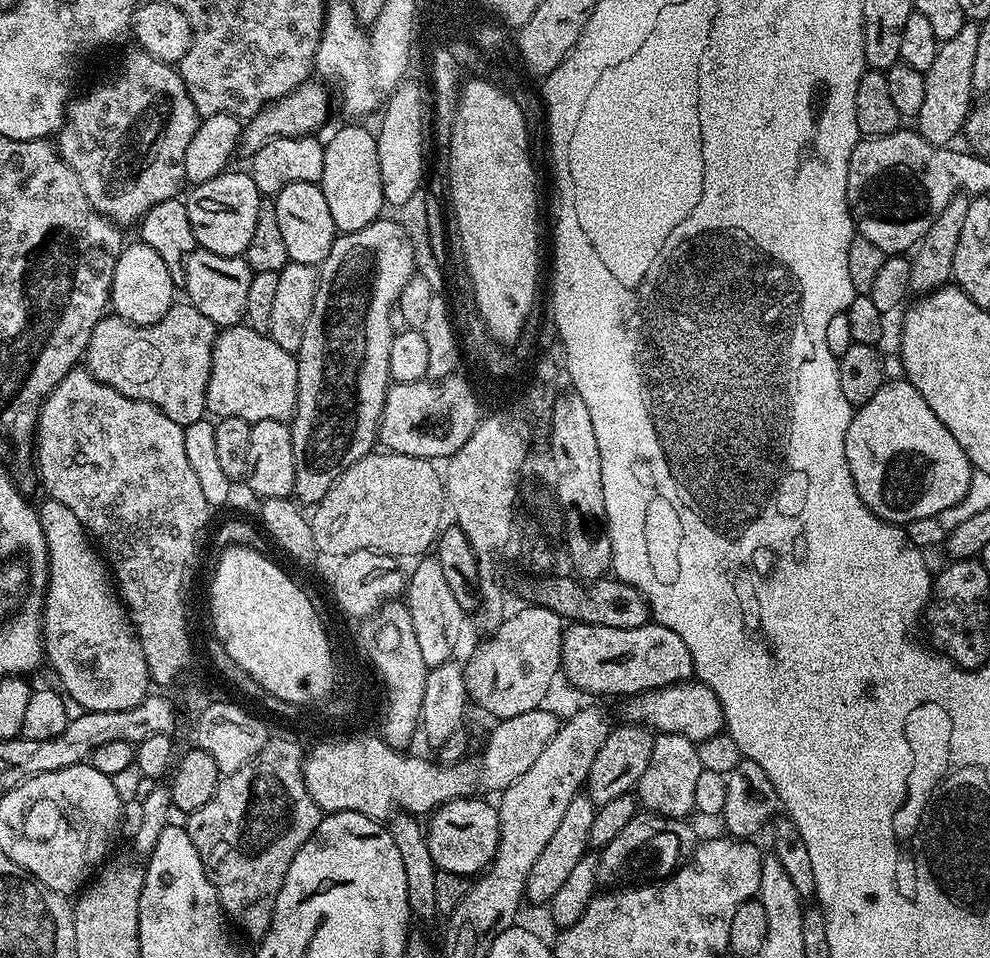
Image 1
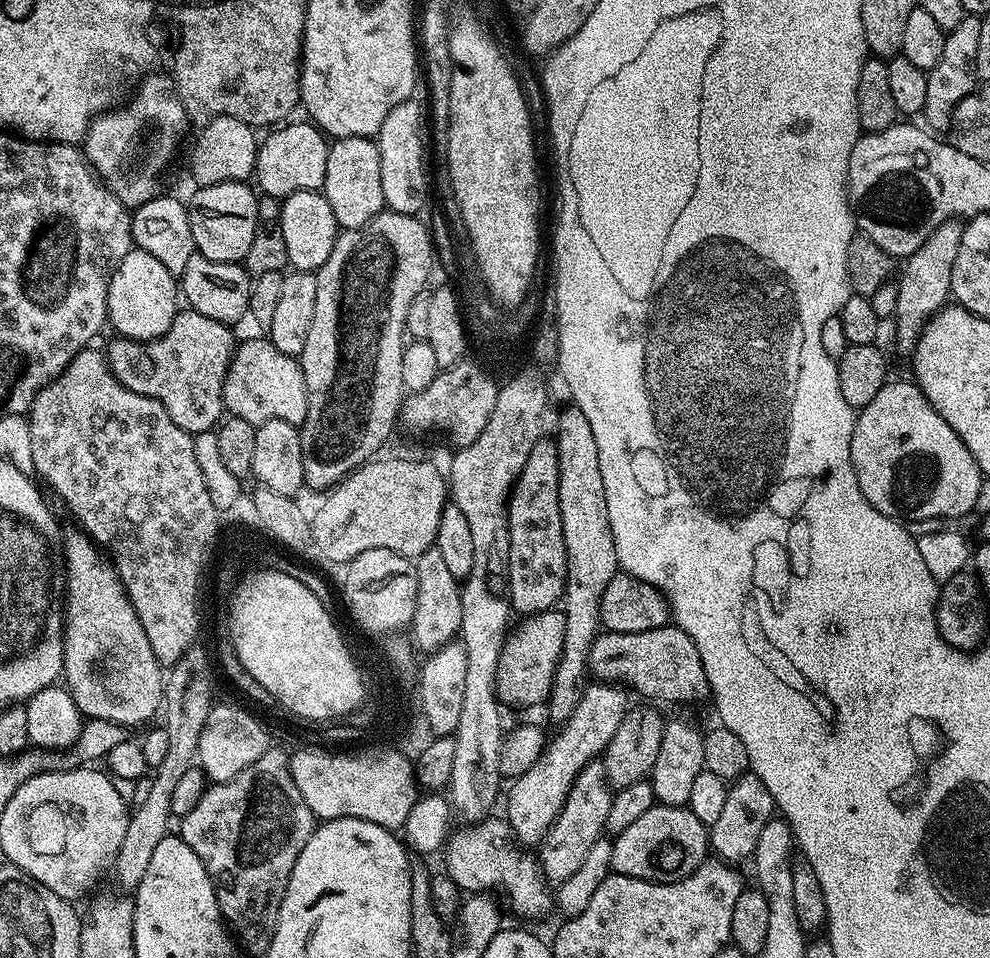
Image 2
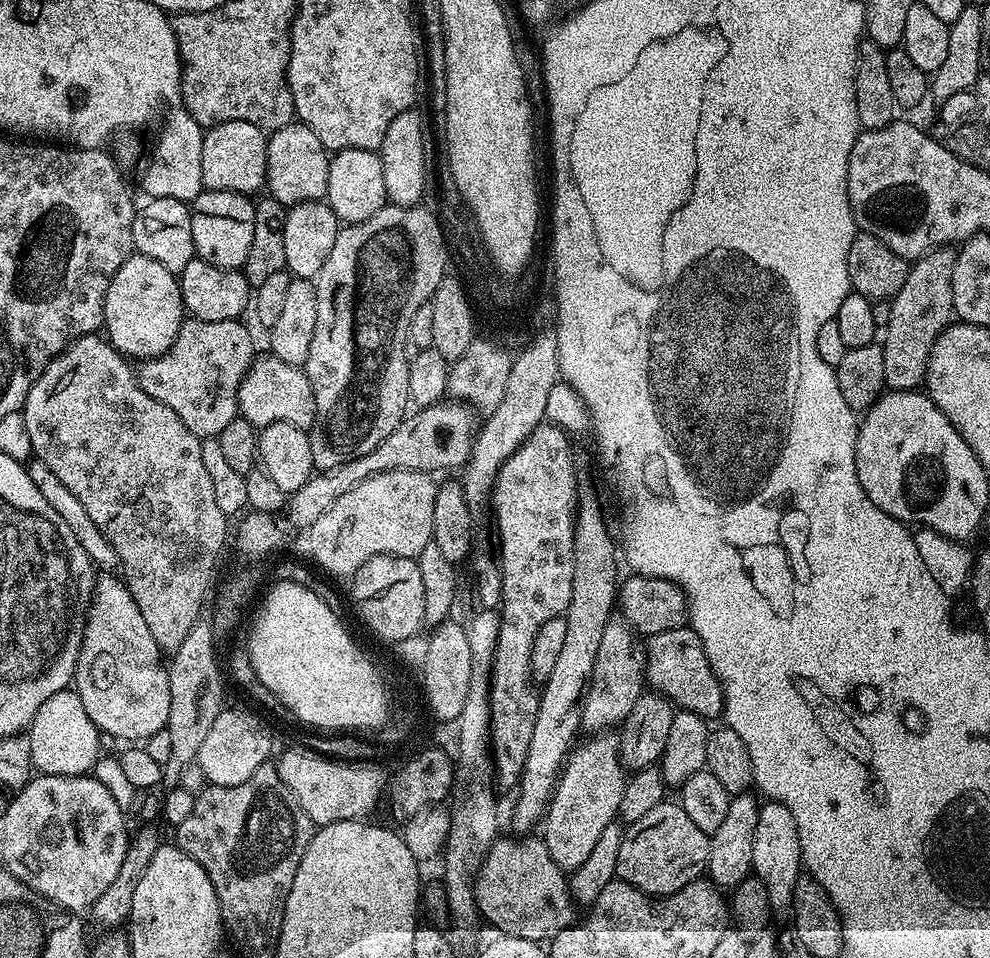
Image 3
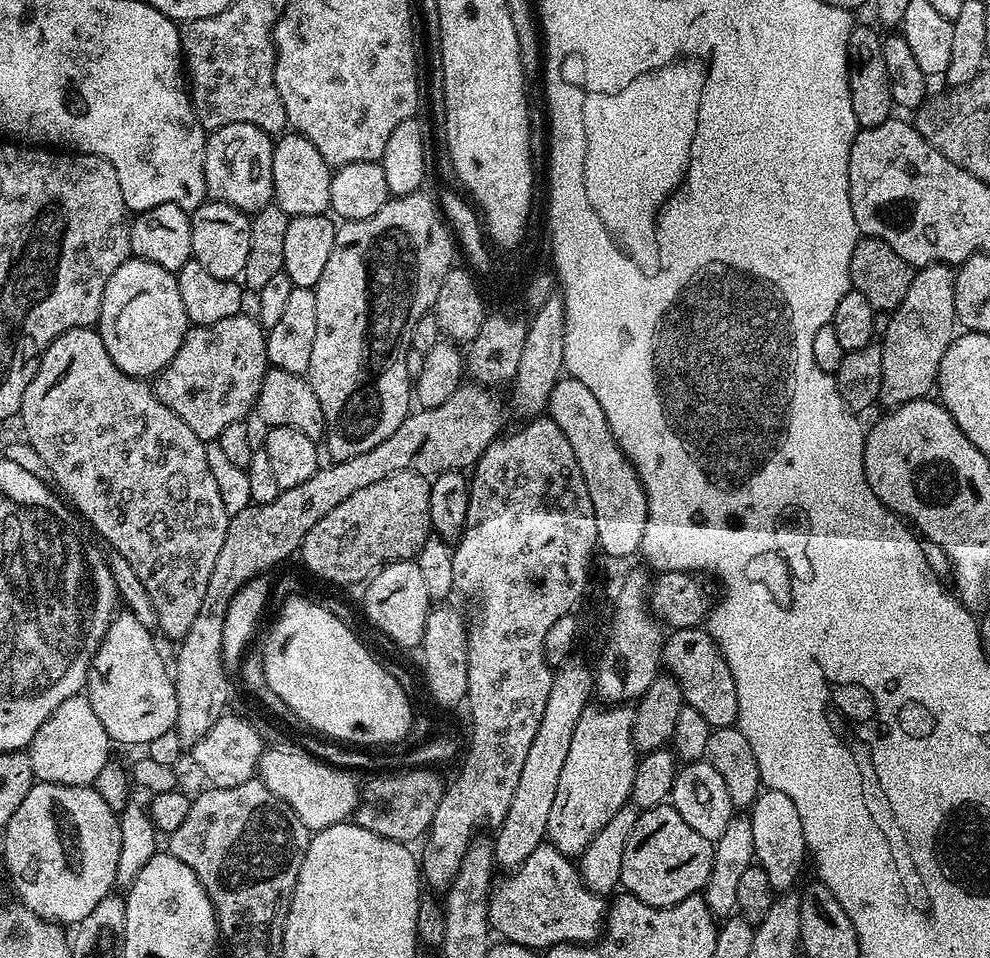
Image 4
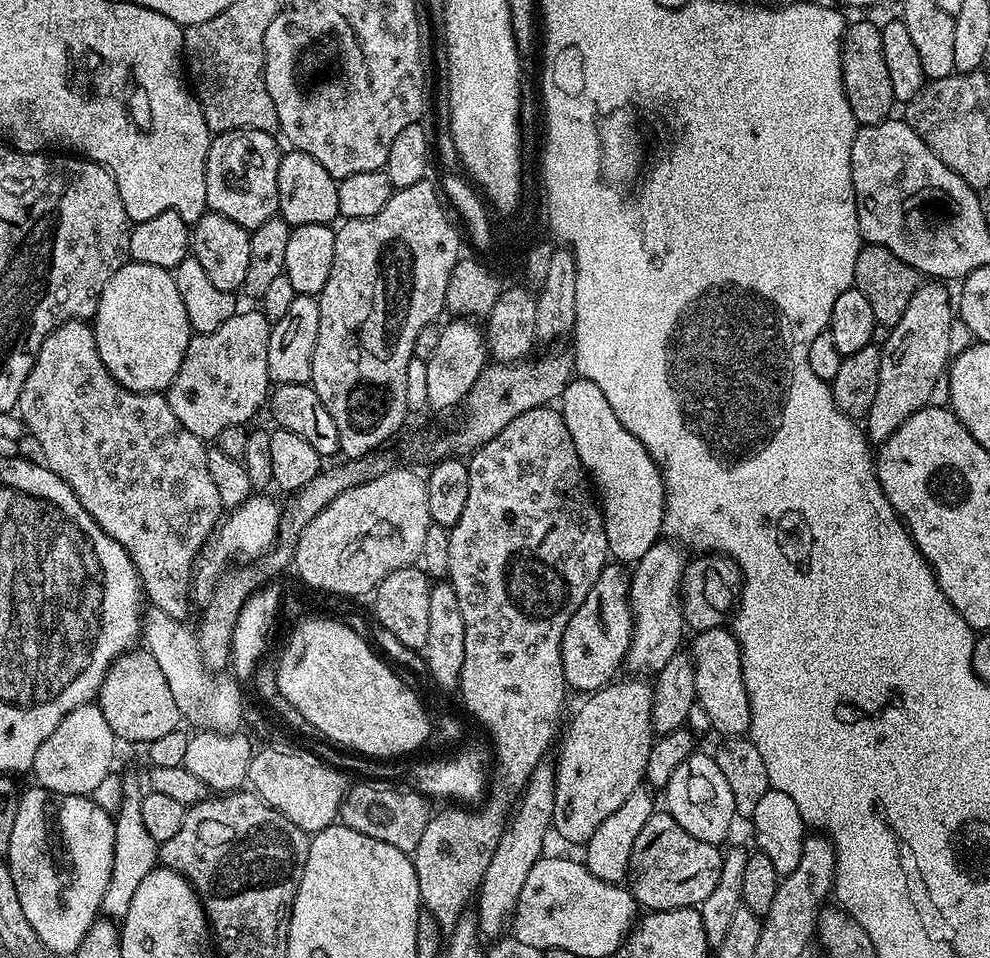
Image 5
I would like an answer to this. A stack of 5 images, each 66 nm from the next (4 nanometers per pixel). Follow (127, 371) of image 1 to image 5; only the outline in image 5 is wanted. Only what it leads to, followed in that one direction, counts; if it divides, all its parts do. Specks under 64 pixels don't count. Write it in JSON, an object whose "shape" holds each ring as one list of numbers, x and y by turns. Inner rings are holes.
{"shape":[[237,311,218,330,193,335,186,358,178,366,174,382,166,389,168,405,190,434,205,442,215,441,226,426,247,425,270,400,266,350,270,350,272,324,263,311]]}

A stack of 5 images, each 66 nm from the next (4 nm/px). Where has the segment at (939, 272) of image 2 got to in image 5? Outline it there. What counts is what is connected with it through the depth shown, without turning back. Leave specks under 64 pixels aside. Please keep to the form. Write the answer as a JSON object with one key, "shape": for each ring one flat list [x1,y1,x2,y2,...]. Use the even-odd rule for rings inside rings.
{"shape":[[924,282,910,298,906,310,902,310,902,318,889,327,889,338,880,348,882,370,878,370,878,391,874,393,874,406,870,406,866,417,866,435,869,441,882,442,906,422,920,408,929,407,934,386,945,375,953,355,950,350,950,326,954,323,954,300,948,297,943,283]]}

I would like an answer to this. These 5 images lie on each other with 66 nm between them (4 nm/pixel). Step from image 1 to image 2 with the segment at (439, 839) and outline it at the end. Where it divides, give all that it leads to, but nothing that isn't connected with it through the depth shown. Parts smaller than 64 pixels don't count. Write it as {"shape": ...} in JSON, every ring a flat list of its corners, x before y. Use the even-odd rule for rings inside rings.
{"shape":[[485,818,479,821,478,826,468,826,465,832,453,831,447,838,447,843,442,849,446,875,448,875,457,888,468,894,488,894,493,890,491,888,500,888,502,895,508,899,508,904,524,920,540,920,543,916,548,916,554,912,554,892,550,887,549,881,544,878,544,870,540,866,539,859,532,856,531,851,525,850,518,843,512,825,507,819,492,820]]}

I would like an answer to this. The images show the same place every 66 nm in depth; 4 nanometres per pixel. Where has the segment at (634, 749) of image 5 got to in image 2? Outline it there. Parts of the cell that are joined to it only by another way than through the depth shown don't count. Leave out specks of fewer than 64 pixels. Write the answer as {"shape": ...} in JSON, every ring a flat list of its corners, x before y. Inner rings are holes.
{"shape":[[593,762,581,770,578,778,570,786,570,794,558,818,550,826,538,848,538,859,544,870,545,880,558,886,566,882,570,874,578,871,578,866,582,866,590,846,594,846,594,842,598,842,605,835,606,814,610,814,613,795,603,763]]}

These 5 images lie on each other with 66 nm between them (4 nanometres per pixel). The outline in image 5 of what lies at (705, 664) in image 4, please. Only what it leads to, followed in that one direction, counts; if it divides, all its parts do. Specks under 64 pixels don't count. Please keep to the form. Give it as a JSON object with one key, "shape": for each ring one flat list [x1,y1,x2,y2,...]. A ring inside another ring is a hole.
{"shape":[[727,627,711,628,705,632,695,633,696,656,696,703,710,714,712,732,721,737,744,736,752,719,750,718,750,702,742,670,740,643,735,632]]}

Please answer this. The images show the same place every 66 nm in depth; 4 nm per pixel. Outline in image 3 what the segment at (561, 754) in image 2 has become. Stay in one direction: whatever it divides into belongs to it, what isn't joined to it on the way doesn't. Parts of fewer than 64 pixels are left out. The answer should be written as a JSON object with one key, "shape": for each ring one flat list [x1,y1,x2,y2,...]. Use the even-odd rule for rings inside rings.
{"shape":[[613,618,608,621,606,630,602,633,602,643,598,645,598,658,592,671,592,683,584,693,581,729,592,734,615,729,623,724,630,710,634,710,634,702,638,702,638,698,645,690,645,649,631,624,623,619]]}

